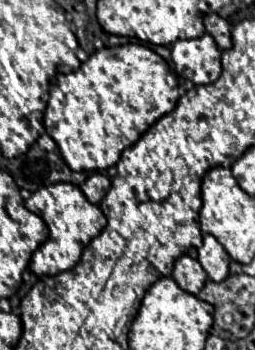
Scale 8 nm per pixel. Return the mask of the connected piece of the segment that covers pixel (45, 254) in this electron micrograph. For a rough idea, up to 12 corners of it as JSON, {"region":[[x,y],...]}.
{"region":[[78,186],[36,190],[26,208],[50,230],[30,268],[56,276],[80,262],[106,216]]}

